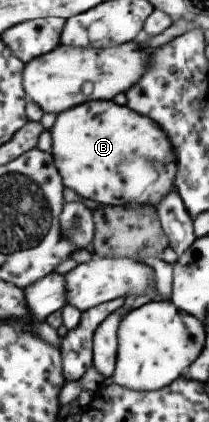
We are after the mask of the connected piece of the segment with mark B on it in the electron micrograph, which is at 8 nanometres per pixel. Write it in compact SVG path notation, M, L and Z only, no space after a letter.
M112 100L90 101L56 115L52 135L52 156L62 182L81 198L93 199L101 206L120 206L127 203L156 206L175 190L177 173L176 151L170 137L160 125L137 113L128 105L120 106Z

